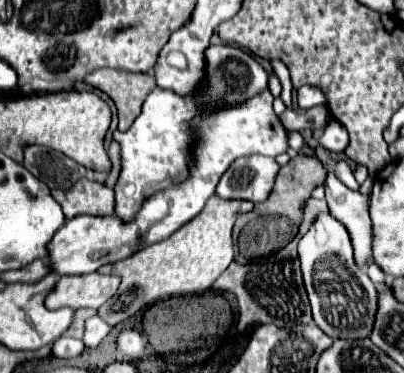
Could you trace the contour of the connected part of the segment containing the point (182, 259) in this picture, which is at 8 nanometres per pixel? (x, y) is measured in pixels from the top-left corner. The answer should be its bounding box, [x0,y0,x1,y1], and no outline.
[98,197,242,325]

